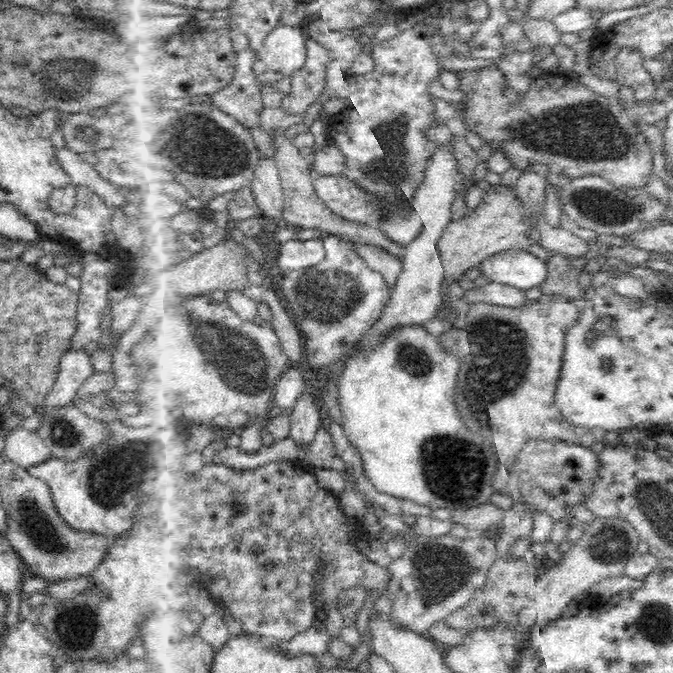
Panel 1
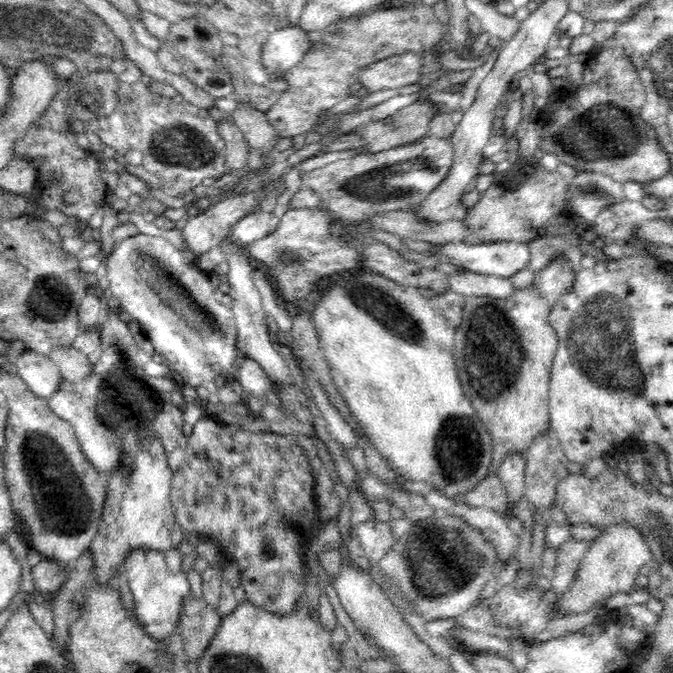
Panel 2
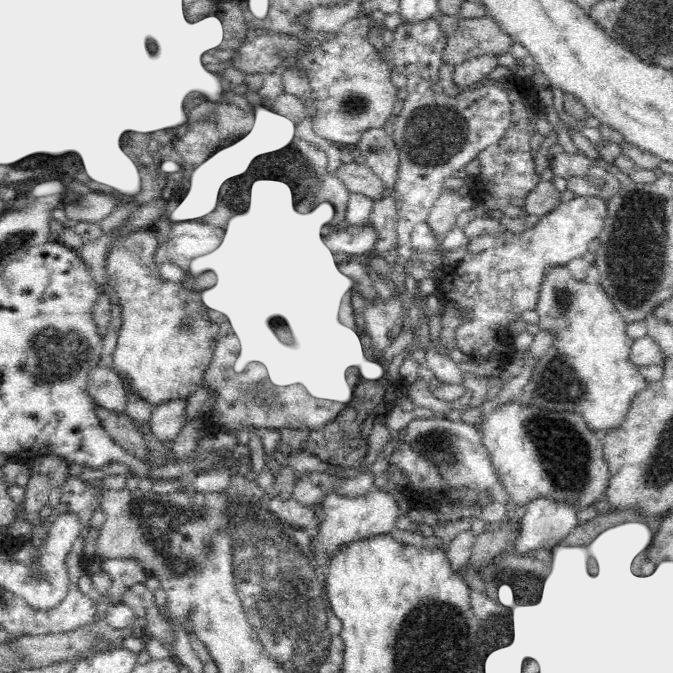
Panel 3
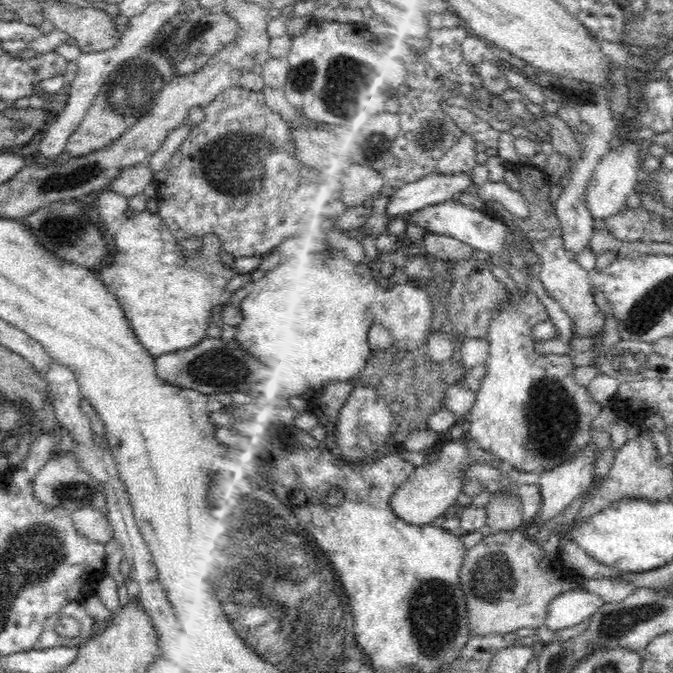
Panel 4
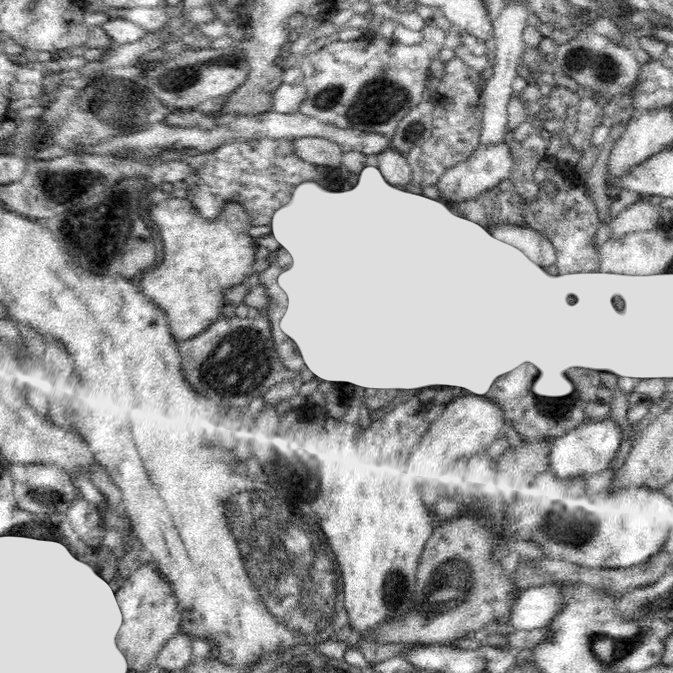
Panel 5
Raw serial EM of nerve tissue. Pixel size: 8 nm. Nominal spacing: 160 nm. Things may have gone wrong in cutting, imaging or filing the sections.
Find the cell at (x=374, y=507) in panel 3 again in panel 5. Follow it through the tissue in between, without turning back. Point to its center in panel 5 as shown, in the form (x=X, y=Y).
(x=468, y=423)

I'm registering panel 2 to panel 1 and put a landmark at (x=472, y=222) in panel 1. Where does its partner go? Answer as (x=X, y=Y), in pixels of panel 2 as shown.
(x=474, y=221)

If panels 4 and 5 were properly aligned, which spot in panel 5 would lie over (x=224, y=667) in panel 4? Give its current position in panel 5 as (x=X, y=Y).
(x=244, y=642)

